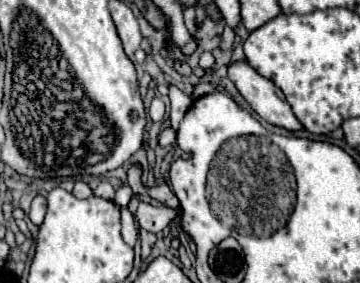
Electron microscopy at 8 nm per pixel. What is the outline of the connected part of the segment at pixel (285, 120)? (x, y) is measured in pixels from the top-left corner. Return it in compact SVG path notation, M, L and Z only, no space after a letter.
M246 60L232 62L228 66L228 78L262 120L286 130L302 130L302 124L292 114L282 90L252 70Z

